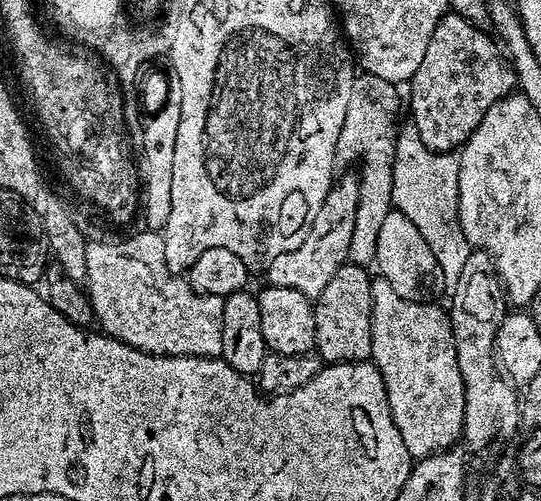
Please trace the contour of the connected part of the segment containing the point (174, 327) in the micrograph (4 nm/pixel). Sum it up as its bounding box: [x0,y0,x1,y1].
[86,228,226,358]

